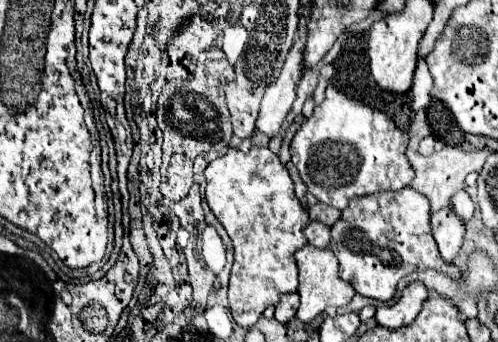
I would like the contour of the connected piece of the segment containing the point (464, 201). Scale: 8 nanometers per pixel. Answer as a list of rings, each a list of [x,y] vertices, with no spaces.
[[[458,191],[458,193],[452,197],[452,209],[454,209],[454,213],[458,215],[458,219],[466,223],[466,221],[472,217],[472,213],[474,213],[474,203],[472,203],[472,199],[468,197],[466,191]]]

